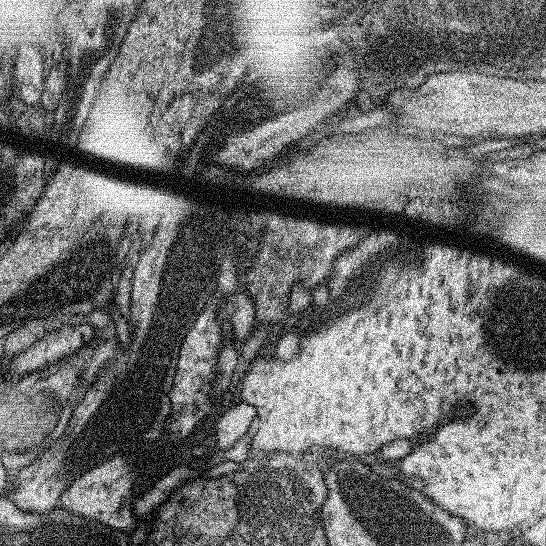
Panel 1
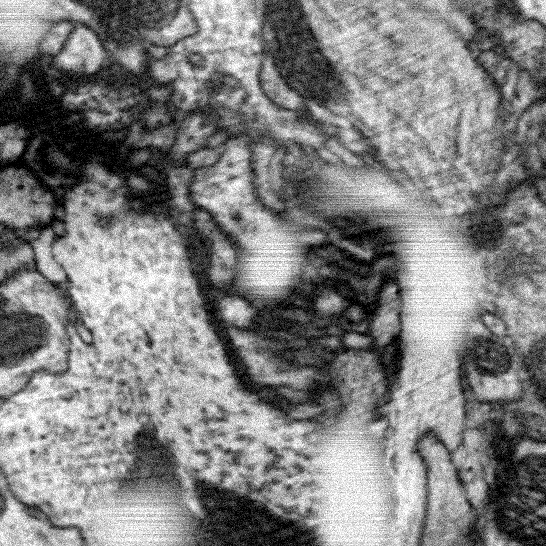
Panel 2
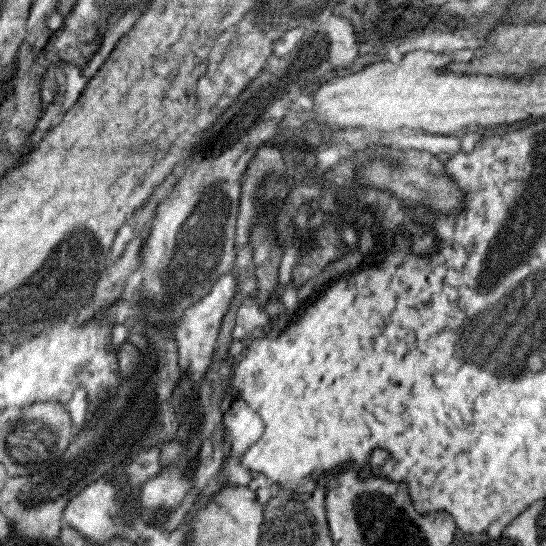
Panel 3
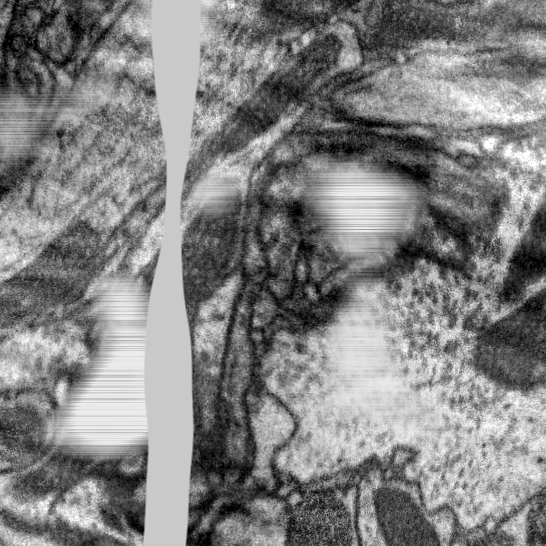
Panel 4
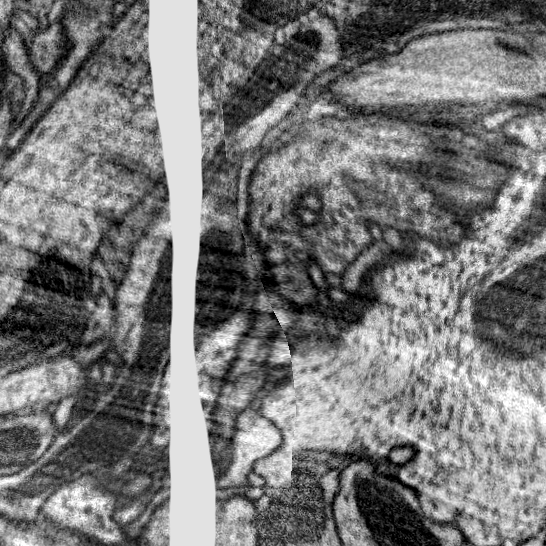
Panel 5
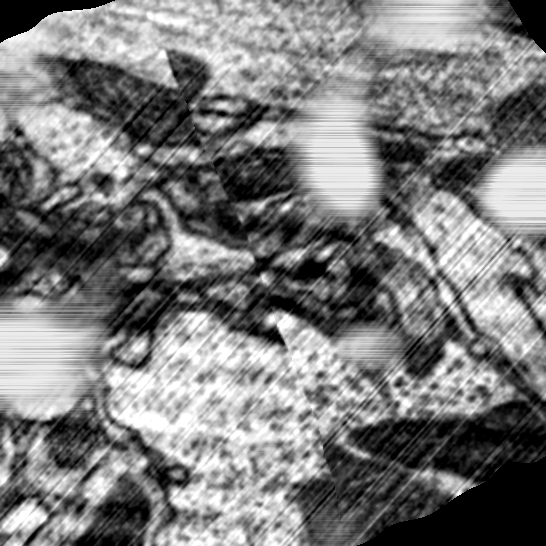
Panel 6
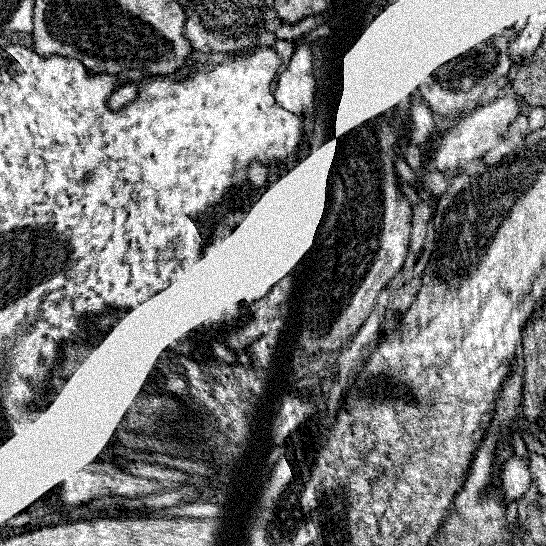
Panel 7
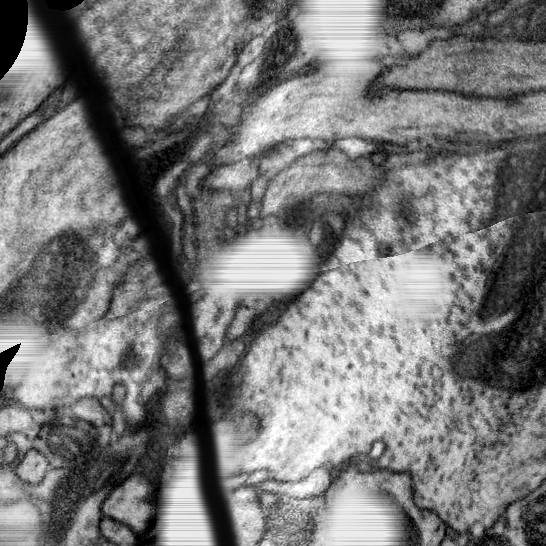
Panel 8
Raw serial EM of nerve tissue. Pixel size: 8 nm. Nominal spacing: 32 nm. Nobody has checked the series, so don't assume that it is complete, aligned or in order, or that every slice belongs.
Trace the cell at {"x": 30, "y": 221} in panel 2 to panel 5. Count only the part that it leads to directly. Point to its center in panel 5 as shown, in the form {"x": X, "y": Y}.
{"x": 223, "y": 537}

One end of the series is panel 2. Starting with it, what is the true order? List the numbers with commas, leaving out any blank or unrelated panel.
2, 8, 6, 3, 4, 5, 7, 1

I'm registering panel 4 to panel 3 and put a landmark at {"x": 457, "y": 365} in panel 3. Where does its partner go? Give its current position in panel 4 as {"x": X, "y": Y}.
{"x": 469, "y": 373}

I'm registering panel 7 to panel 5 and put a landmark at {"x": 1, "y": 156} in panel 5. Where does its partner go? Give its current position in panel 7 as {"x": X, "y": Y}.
{"x": 519, "y": 380}

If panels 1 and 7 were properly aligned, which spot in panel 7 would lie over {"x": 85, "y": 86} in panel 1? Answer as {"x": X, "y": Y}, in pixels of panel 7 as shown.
{"x": 483, "y": 474}

